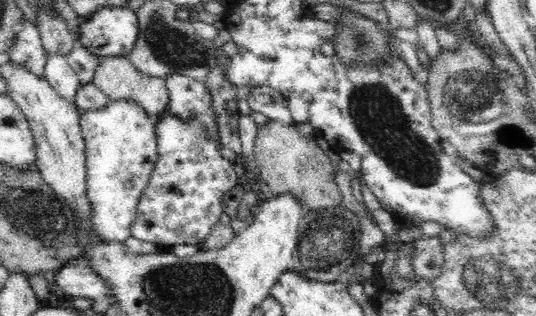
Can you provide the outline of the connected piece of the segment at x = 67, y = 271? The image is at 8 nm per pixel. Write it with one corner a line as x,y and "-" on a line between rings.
71,262
56,271
56,285
65,294
73,297
95,299
100,295
111,295
108,284
84,263

